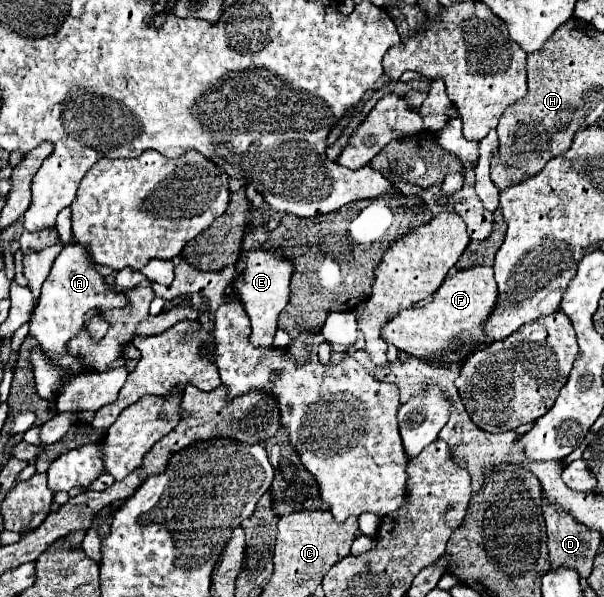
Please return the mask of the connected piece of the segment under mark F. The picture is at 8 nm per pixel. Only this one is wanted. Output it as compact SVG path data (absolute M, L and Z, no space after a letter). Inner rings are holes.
M475 265L463 271L457 271L455 275L449 275L445 283L435 291L433 299L425 307L413 307L401 311L395 319L391 319L383 329L383 339L391 345L395 345L399 351L405 351L429 365L441 365L441 367L455 367L455 363L449 363L439 357L441 351L457 351L461 345L471 345L471 353L477 351L483 343L487 343L487 333L483 331L483 325L491 317L495 305L497 305L497 283L493 277L493 267Z

